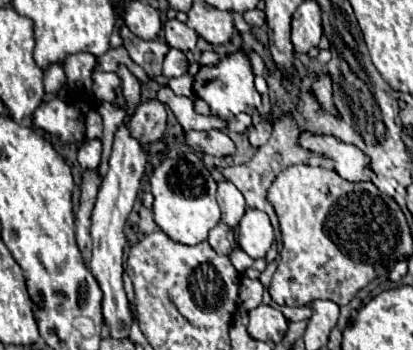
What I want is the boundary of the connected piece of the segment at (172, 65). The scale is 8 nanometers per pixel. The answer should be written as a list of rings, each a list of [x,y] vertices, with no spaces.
[[[170,49],[164,59],[164,75],[170,79],[170,77],[180,77],[184,73],[188,73],[186,55],[178,49]]]

